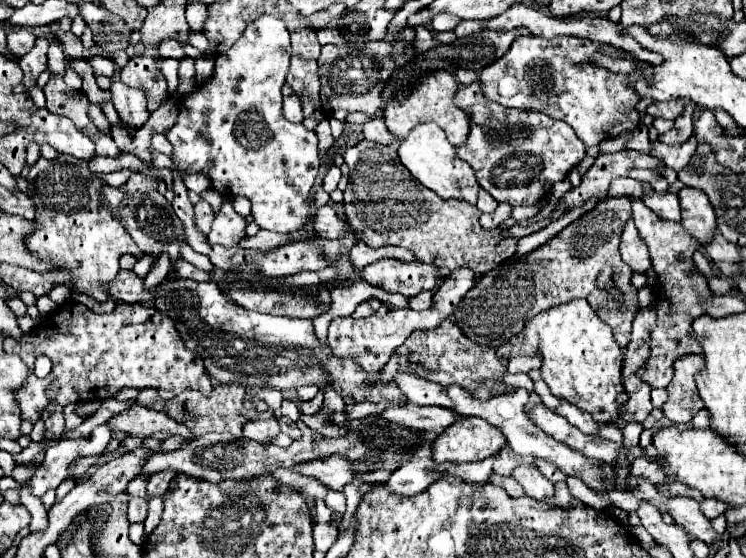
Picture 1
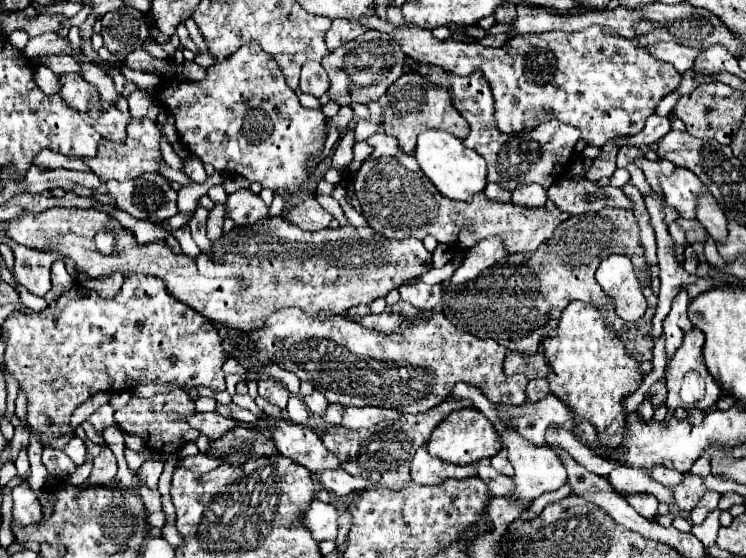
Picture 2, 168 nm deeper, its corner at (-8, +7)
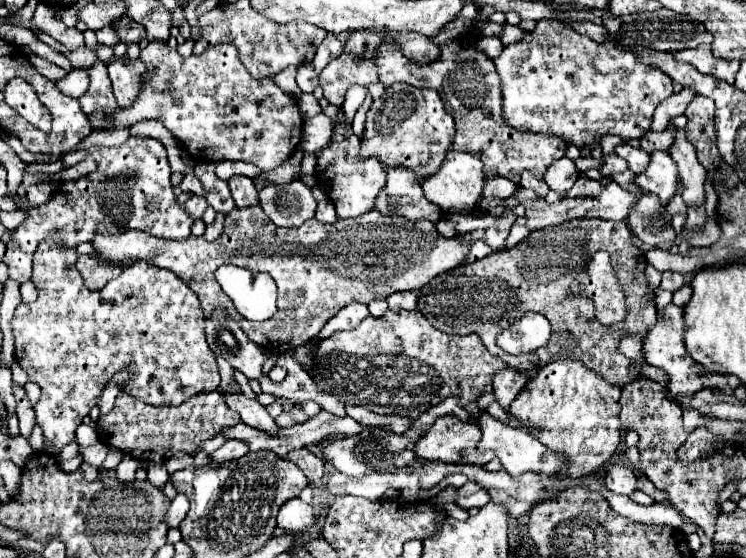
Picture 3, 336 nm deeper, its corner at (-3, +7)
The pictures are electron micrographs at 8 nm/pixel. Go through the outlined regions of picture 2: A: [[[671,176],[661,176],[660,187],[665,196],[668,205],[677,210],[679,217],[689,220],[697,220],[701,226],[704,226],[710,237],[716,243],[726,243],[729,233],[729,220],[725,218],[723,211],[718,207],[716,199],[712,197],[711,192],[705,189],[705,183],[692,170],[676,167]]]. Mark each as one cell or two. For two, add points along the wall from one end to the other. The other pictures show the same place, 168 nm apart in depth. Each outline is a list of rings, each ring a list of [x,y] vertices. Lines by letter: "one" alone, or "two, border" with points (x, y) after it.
A: two, border (705, 189), (697, 200), (696, 219)

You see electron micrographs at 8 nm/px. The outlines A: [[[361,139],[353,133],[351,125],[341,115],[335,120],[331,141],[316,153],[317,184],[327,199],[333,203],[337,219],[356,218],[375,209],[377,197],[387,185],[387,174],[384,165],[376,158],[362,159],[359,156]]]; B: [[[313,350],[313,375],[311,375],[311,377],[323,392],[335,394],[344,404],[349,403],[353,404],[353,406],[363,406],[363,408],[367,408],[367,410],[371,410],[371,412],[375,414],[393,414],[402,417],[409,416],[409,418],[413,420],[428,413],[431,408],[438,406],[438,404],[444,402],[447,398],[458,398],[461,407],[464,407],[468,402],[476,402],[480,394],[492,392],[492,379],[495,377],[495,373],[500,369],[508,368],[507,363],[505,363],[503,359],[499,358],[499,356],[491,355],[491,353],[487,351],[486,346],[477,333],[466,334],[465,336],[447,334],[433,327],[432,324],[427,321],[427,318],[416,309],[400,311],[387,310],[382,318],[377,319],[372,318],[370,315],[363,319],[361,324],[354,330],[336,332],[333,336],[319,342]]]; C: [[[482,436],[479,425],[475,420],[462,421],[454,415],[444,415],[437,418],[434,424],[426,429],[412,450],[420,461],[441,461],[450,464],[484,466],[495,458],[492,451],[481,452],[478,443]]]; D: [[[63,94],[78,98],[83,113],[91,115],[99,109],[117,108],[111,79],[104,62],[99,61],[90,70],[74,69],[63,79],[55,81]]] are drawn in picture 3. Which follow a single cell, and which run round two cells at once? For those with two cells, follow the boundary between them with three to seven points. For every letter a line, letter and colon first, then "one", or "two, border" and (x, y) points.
A: one
B: one
C: one
D: two, border (86, 71), (89, 80), (88, 87), (78, 99)

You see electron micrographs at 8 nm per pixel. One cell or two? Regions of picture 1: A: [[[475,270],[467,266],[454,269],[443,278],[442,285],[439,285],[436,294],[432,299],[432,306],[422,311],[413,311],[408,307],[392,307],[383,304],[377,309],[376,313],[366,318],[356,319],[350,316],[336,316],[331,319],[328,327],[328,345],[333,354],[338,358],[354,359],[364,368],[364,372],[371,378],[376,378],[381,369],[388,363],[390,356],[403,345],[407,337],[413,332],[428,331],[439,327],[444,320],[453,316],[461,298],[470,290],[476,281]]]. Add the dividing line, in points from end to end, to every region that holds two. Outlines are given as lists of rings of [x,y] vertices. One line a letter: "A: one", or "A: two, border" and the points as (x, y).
A: one

